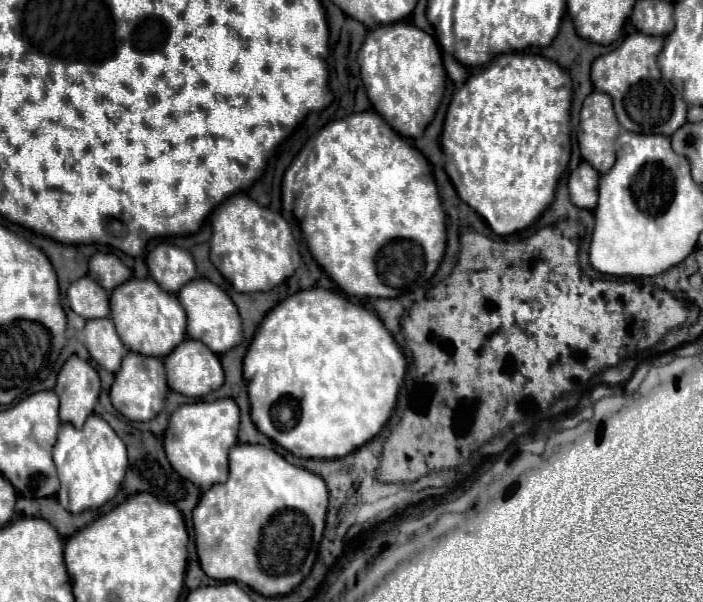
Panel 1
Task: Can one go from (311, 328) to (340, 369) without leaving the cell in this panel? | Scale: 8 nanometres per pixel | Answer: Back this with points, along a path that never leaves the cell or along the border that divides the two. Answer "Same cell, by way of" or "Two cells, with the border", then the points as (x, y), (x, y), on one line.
Same cell, by way of (334, 351)

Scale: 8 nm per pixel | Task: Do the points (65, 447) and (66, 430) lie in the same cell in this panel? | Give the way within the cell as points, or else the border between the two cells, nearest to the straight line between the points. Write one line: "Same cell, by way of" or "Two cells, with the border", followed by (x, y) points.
Same cell, by way of (68, 439)

